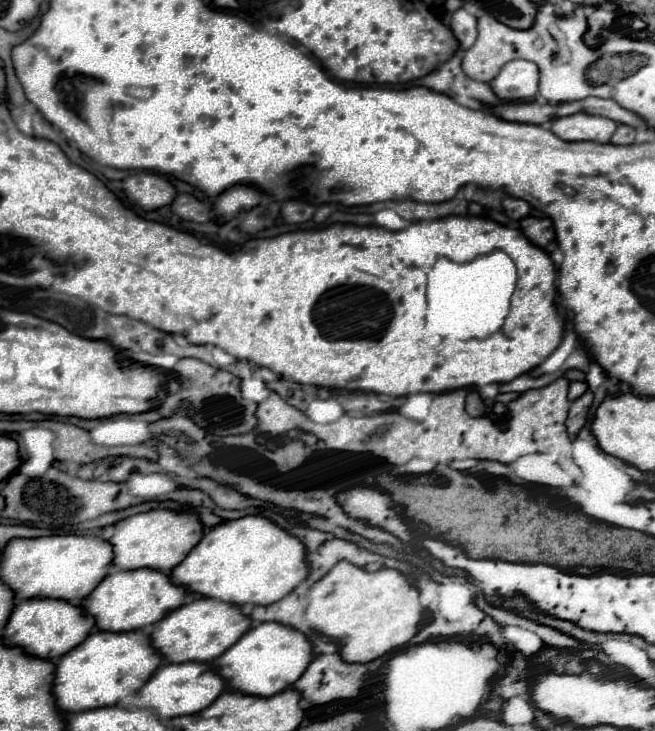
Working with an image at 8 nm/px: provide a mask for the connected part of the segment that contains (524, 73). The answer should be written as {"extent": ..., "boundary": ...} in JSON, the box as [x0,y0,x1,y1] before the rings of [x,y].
{"extent":[490,59,538,101],"boundary":[[[514,59],[500,69],[490,81],[490,87],[504,101],[522,101],[534,99],[538,93],[538,79],[538,67],[532,61]]]}

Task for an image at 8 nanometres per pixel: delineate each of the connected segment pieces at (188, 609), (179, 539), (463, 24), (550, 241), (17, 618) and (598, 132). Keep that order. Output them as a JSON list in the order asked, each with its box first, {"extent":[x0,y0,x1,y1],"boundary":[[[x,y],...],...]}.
[{"extent":[150,597,252,663],"boundary":[[[202,597],[178,607],[176,611],[160,619],[154,625],[150,643],[170,663],[186,663],[186,661],[210,663],[218,659],[228,647],[232,647],[232,643],[236,643],[236,639],[240,639],[240,635],[244,635],[244,631],[248,631],[250,625],[252,625],[250,617],[242,615],[236,605]]]},{"extent":[110,509,202,575],"boundary":[[[154,509],[146,513],[138,513],[126,517],[114,525],[114,535],[110,537],[110,545],[114,549],[112,565],[120,571],[130,569],[156,569],[168,575],[184,555],[200,541],[202,525],[194,513],[174,513],[168,509]]]},{"extent":[450,9,476,49],"boundary":[[[458,9],[452,13],[452,19],[450,19],[450,29],[452,29],[452,35],[456,37],[460,49],[468,49],[472,47],[472,43],[476,41],[476,17],[470,15],[466,9]]]},{"extent":[518,217,558,253],"boundary":[[[528,217],[528,219],[522,219],[518,225],[536,247],[540,247],[548,253],[552,253],[558,247],[556,235],[554,235],[554,225],[552,225],[550,217]]]},{"extent":[2,599,92,659],"boundary":[[[26,599],[18,601],[10,613],[10,619],[2,631],[2,641],[8,647],[20,647],[28,655],[40,659],[60,659],[72,647],[80,645],[92,631],[92,619],[72,603],[60,599]]]},{"extent":[552,113,618,143],"boundary":[[[574,113],[568,117],[560,117],[554,121],[552,131],[560,139],[568,141],[596,141],[596,143],[608,143],[614,135],[618,123],[606,117],[588,115],[588,113]]]}]

